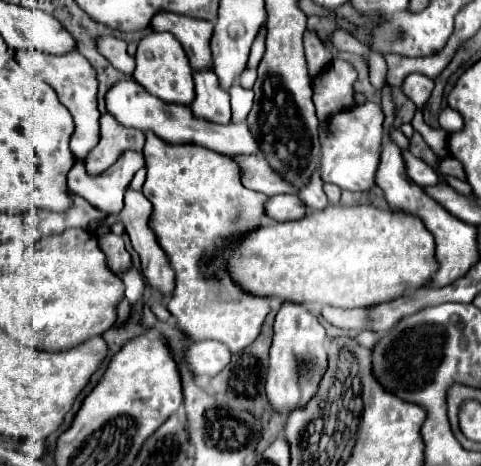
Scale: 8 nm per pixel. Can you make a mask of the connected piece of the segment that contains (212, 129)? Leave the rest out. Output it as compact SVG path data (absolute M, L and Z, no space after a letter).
M133 80L117 82L105 96L105 104L107 104L107 112L113 114L117 118L117 122L121 122L123 126L139 128L143 132L153 130L159 138L165 138L167 142L193 142L193 144L209 146L209 150L217 150L219 154L225 154L225 156L249 156L249 154L261 152L259 142L255 140L255 136L251 134L247 124L221 126L221 124L213 124L213 122L195 118L193 112L189 110L189 106L163 102L163 100L151 96L141 84L137 84Z

